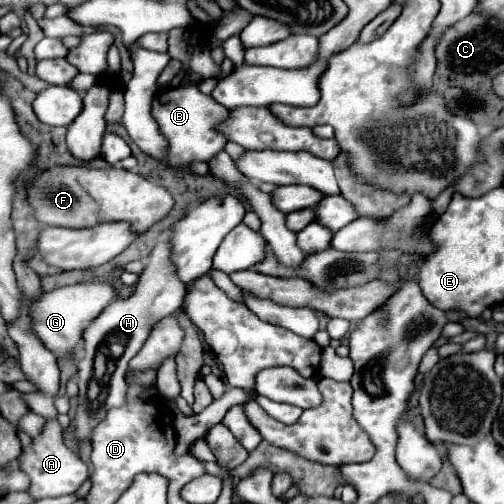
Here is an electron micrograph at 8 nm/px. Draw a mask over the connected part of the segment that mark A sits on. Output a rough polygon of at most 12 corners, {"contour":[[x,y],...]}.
{"contour":[[57,419],[17,457],[39,501],[75,493],[87,465],[63,445]]}

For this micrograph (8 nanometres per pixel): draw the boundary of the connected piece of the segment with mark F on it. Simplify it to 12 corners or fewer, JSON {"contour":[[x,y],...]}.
{"contour":[[53,167],[31,181],[43,225],[129,221],[143,233],[173,209],[127,169]]}

